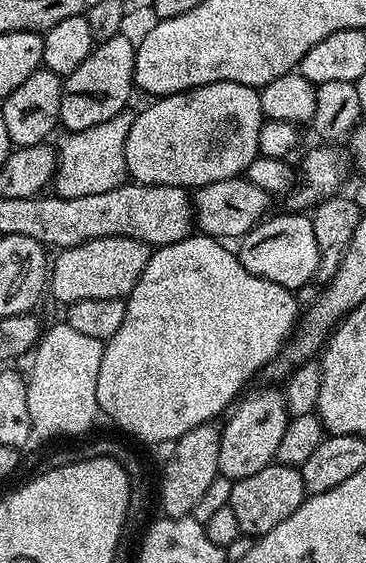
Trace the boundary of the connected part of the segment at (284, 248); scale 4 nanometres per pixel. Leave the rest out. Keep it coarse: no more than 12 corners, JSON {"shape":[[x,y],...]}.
{"shape":[[275,212],[240,238],[252,275],[299,291],[318,275],[312,216]]}

